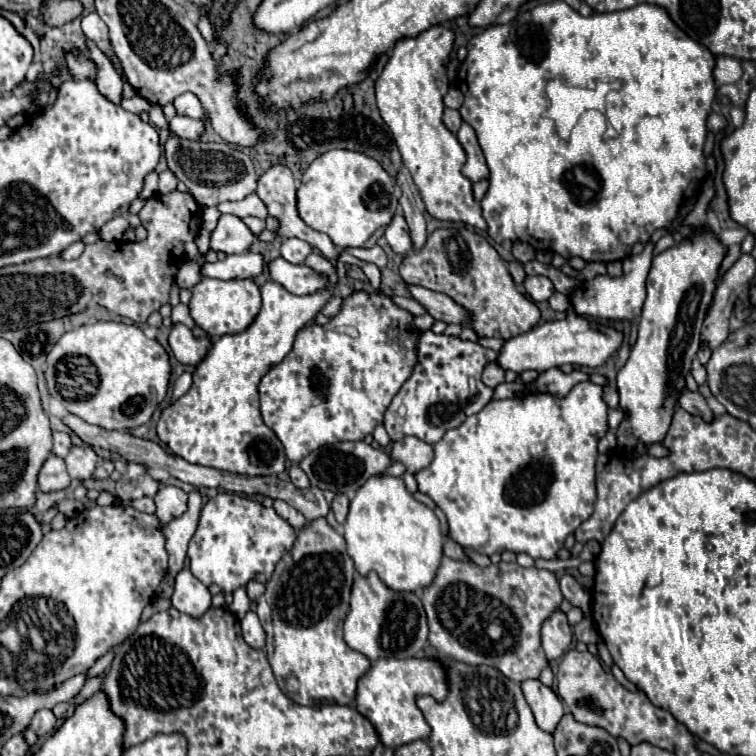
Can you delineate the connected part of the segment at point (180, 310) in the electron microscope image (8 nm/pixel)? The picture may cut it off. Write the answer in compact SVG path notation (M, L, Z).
M178 303L174 309L172 309L172 323L182 323L182 325L188 325L188 327L194 327L194 319L190 317L190 311L188 311L188 305L184 303Z

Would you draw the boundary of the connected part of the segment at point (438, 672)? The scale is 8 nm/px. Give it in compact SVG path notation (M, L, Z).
M382 657L378 659L368 673L364 673L358 679L358 691L356 691L356 711L366 717L374 731L378 733L378 739L386 747L400 747L404 743L416 741L416 739L428 739L430 727L420 713L420 709L414 703L416 695L432 695L434 699L442 701L448 693L446 683L446 667L438 659L394 659L394 657Z

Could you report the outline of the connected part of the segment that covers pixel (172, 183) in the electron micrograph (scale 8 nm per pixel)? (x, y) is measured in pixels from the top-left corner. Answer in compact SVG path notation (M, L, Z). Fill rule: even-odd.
M162 171L160 175L158 175L158 191L160 193L170 193L170 191L174 191L176 189L176 183L178 183L178 179L172 175L172 171Z

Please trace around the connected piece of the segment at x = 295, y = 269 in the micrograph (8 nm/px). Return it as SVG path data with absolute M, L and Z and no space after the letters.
M276 257L268 263L268 273L272 281L278 281L286 291L294 295L308 295L326 285L326 279L314 273L310 267L288 263L282 257Z

